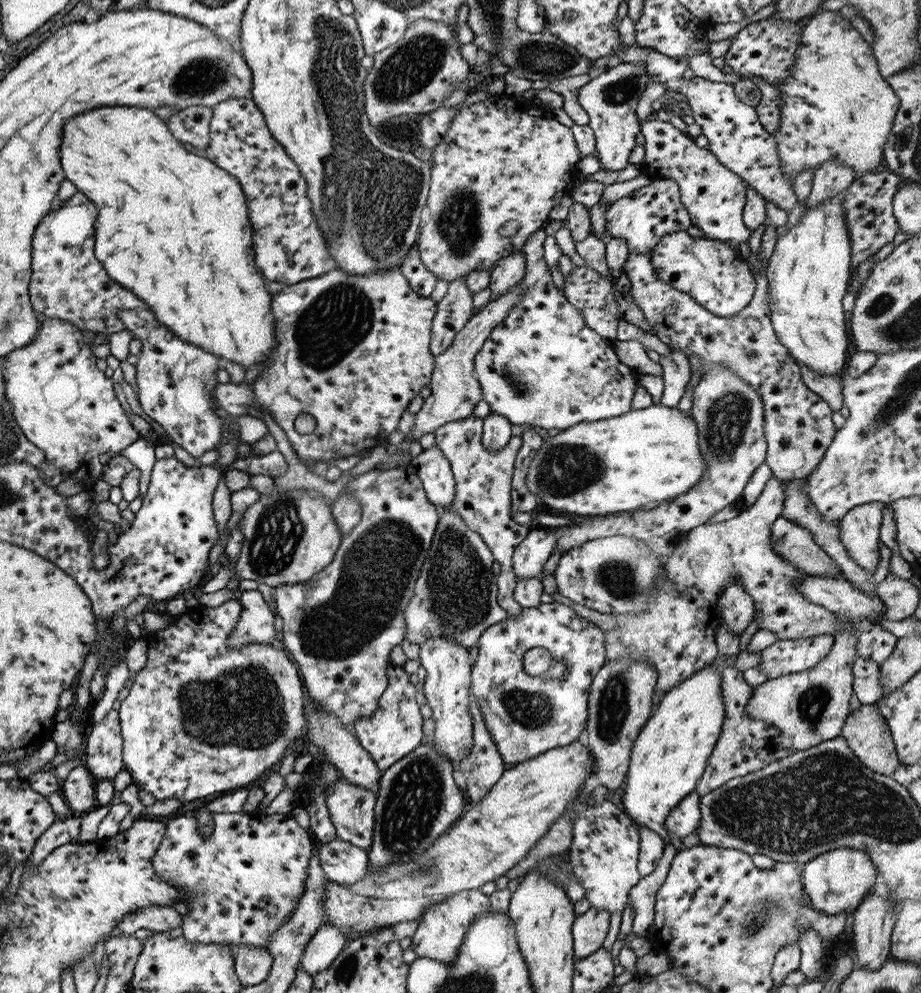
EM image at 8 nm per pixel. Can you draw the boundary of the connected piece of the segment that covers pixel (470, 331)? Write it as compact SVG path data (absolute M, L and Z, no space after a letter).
M519 291L506 292L500 297L487 303L478 313L474 313L467 324L453 337L451 344L441 354L434 357L434 367L428 382L431 392L423 400L421 409L414 414L412 438L419 438L422 434L432 433L443 423L473 415L475 404L482 399L482 390L472 371L473 357L484 344L484 340L495 325L501 322L516 300L520 298Z

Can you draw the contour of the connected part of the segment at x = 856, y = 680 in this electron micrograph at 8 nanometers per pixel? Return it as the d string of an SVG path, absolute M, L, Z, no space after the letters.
M857 656L851 663L852 693L861 705L875 703L883 693L880 683L880 664Z

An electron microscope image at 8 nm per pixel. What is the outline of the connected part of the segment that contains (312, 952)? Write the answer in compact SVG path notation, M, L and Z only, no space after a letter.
M333 923L321 924L305 945L298 966L311 976L325 970L349 939L349 935Z

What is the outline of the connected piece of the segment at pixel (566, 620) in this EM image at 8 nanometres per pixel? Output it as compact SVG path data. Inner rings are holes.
M539 603L537 606L522 608L517 618L505 618L489 626L476 642L477 654L470 668L470 696L475 698L484 727L503 763L515 765L529 760L546 750L565 746L571 741L583 738L587 716L587 695L592 677L604 664L604 638L601 630L585 618L561 603ZM543 647L550 652L553 660L560 660L566 666L566 673L560 679L542 681L543 677L528 675L522 667L522 656L526 650Z

